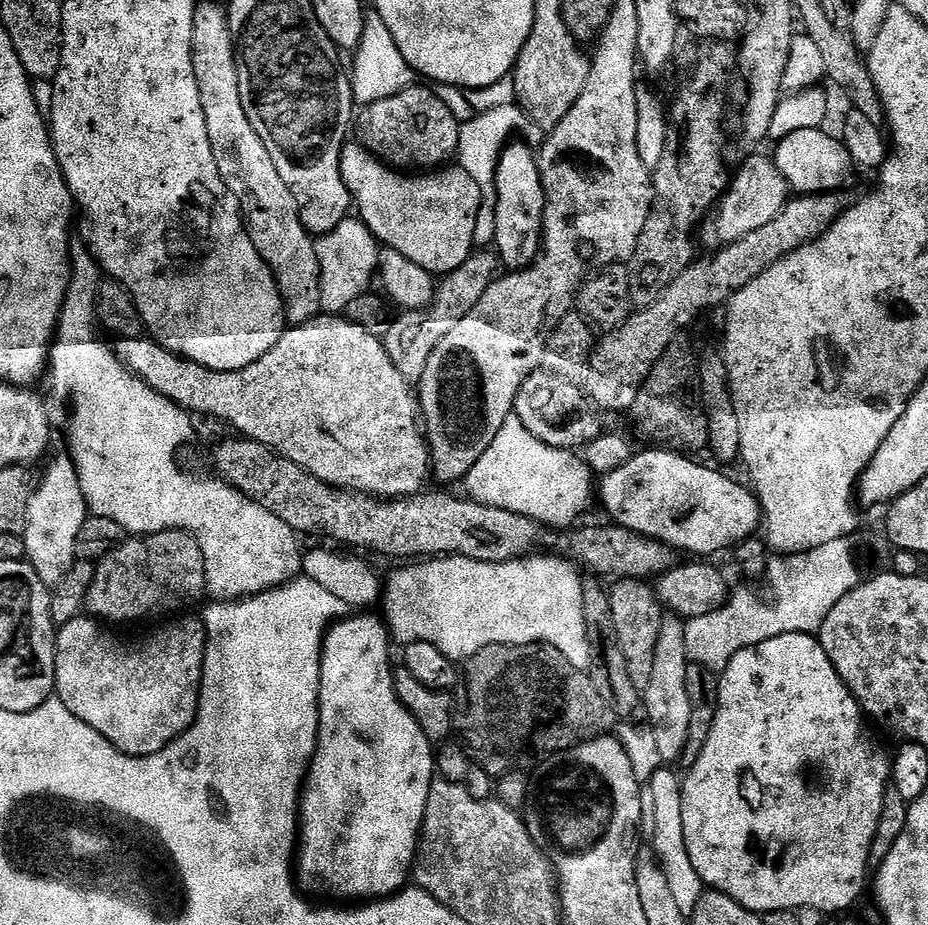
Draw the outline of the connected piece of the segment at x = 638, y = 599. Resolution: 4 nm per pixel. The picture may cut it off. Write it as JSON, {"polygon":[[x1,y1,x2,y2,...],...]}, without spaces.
{"polygon":[[618,580,610,588,610,610,614,610,614,630,630,669,630,678,638,689,650,686,650,674,654,671,654,650,658,647,658,634,666,619,659,596,643,580]]}

